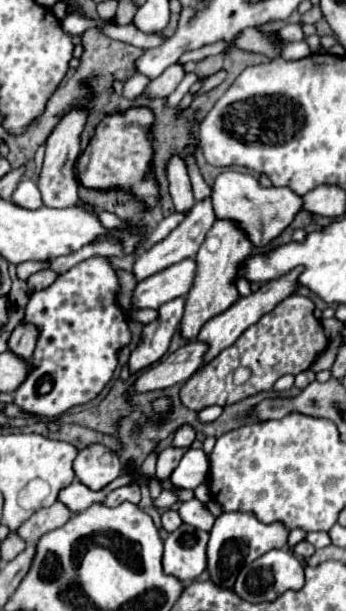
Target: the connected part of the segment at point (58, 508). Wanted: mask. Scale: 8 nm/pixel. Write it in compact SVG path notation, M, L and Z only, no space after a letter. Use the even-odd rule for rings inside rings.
M55 501L51 507L37 511L29 521L25 521L19 529L17 535L21 539L25 539L25 543L37 543L37 539L41 539L41 535L65 525L69 521L73 513L59 501Z

